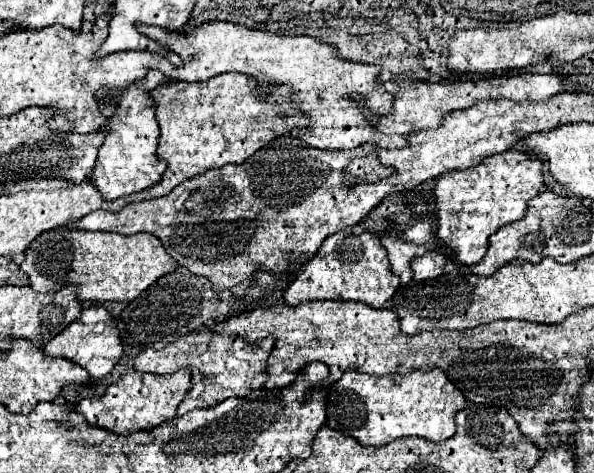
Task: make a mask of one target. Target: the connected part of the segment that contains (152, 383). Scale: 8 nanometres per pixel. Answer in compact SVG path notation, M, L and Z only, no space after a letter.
M178 370L174 374L144 374L144 372L126 372L118 382L110 384L104 396L84 398L76 404L76 410L100 428L112 430L116 434L130 434L136 430L150 430L176 416L176 408L182 402L186 390L190 388L190 370Z

